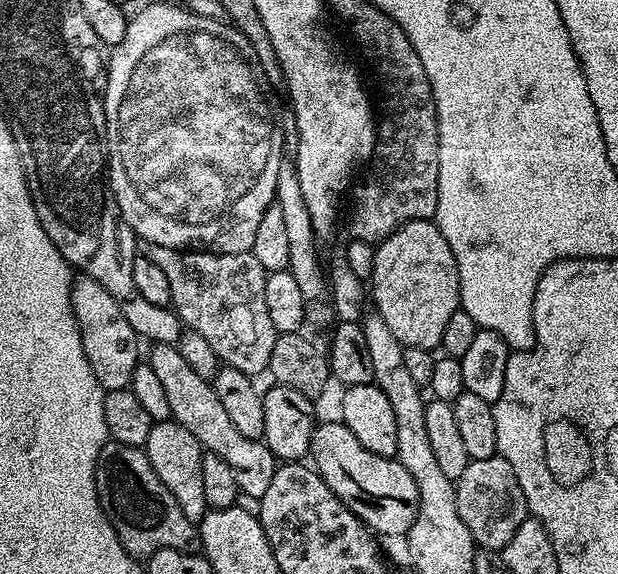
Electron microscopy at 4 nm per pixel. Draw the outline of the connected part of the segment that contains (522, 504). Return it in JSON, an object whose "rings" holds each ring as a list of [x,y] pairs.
{"rings":[[[501,455],[470,459],[467,469],[463,469],[463,477],[456,479],[455,486],[459,517],[463,517],[463,525],[467,525],[478,548],[501,552],[511,537],[515,537],[519,525],[530,518],[527,497],[523,497],[523,489],[519,489],[519,477],[515,477],[515,469]]]}

